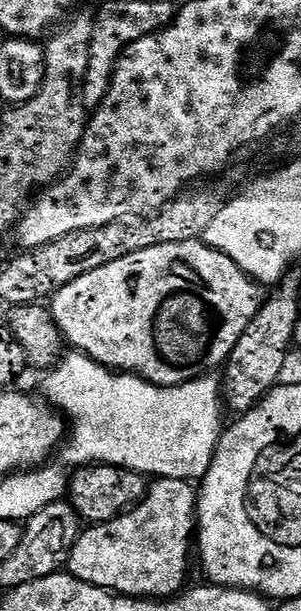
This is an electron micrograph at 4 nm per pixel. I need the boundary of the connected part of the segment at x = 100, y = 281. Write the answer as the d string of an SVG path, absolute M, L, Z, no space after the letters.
M202 240L182 241L181 243L165 243L157 247L145 247L145 251L133 251L133 255L125 255L125 259L117 259L117 263L105 263L105 267L97 267L97 271L89 271L81 275L81 279L73 279L73 283L61 287L61 291L57 291L54 297L50 298L49 308L66 344L76 345L83 352L80 354L86 355L97 364L105 365L112 371L136 374L142 380L152 381L155 385L184 385L190 381L196 381L198 377L214 374L216 372L214 369L222 370L231 360L231 352L237 347L237 343L265 304L265 296L263 297L259 289L262 289L260 282L250 277L237 263L233 263L229 255L225 255Z

